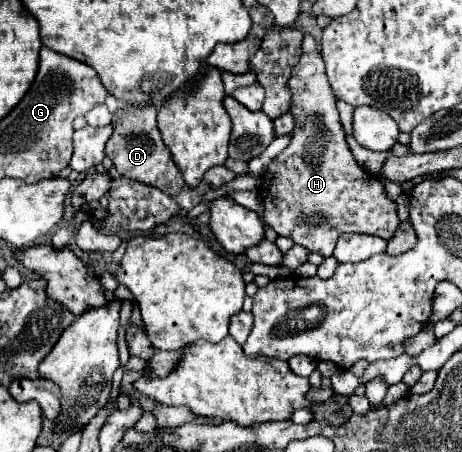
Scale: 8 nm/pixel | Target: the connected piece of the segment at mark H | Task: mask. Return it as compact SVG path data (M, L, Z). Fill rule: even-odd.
M318 51L304 53L298 61L298 65L292 69L292 77L288 81L290 91L292 91L292 115L296 119L296 131L292 137L292 143L272 159L268 171L262 177L260 183L260 197L264 203L264 219L266 223L282 237L290 237L294 243L306 247L312 253L320 253L322 257L330 257L334 253L336 241L342 233L368 233L368 235L378 235L384 239L390 239L398 227L398 215L396 215L396 203L386 197L384 185L368 175L356 159L352 157L346 135L336 111L336 97L332 93L332 87L326 79L326 65L324 59L320 57ZM322 215L320 223L308 223L300 221L300 217L314 217Z

